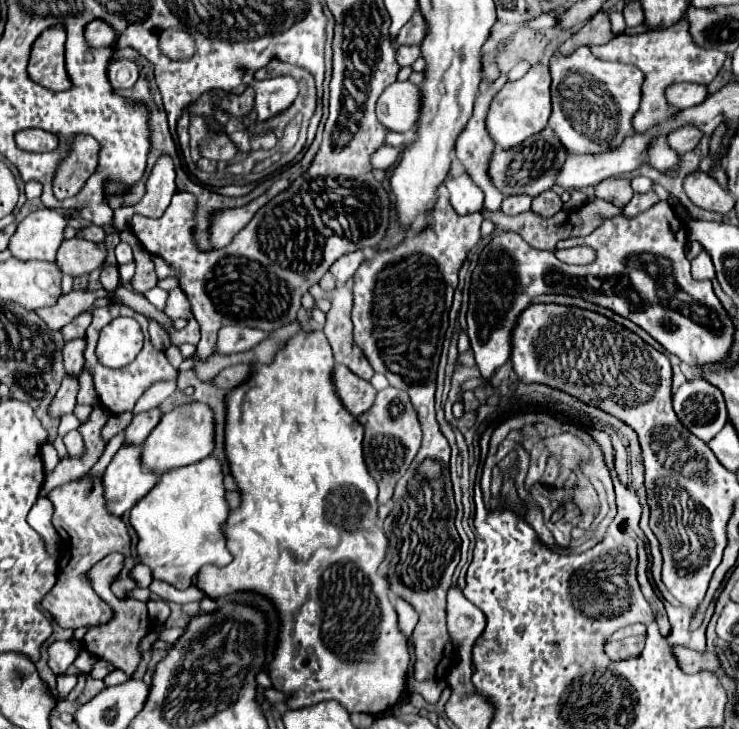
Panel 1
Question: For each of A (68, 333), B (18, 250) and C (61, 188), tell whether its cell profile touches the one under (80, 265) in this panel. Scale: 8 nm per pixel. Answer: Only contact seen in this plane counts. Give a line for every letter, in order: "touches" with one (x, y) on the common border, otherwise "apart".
A: apart
B: touches (57, 249)
C: apart

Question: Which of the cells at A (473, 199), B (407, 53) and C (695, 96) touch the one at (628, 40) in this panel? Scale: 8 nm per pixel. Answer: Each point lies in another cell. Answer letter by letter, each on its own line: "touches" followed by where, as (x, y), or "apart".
A: apart
B: apart
C: touches (675, 83)

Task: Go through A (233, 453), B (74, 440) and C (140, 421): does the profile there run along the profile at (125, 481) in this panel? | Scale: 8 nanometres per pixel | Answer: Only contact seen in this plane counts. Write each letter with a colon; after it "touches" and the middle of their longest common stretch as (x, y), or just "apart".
A: apart
B: apart
C: touches (132, 444)

